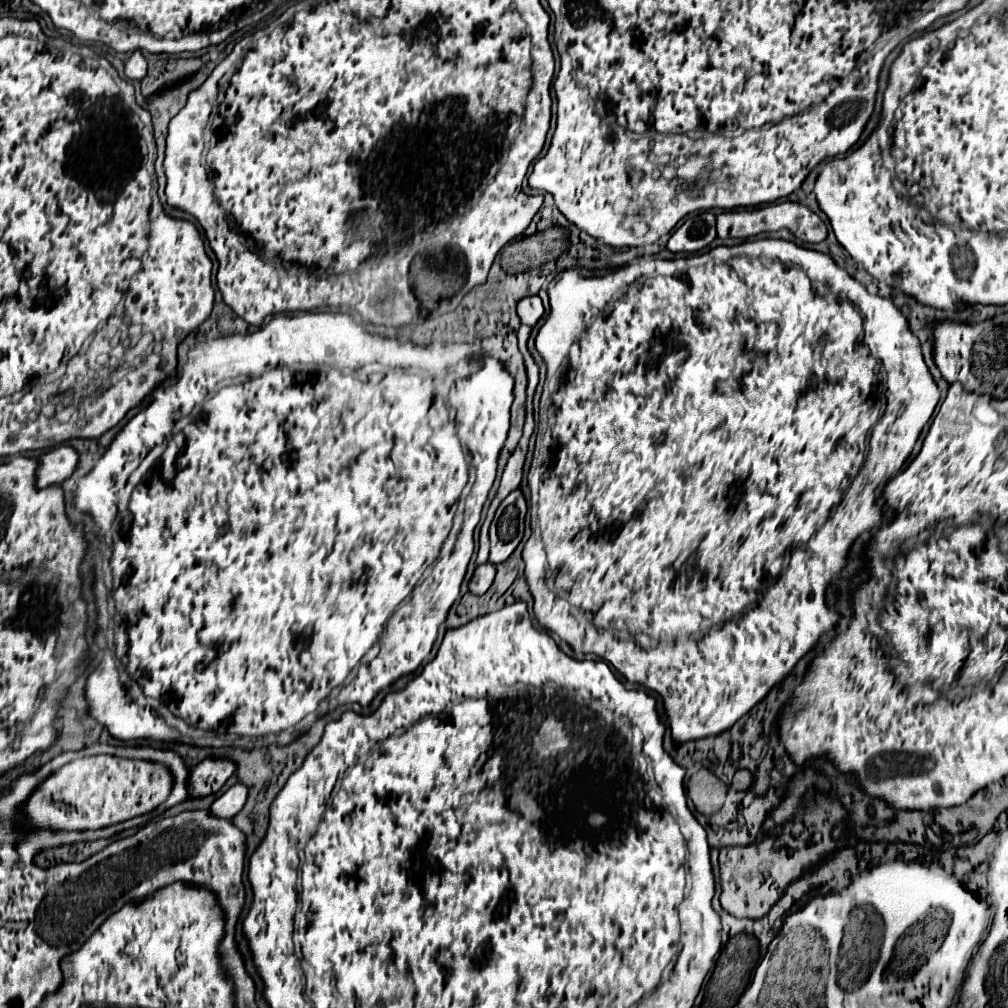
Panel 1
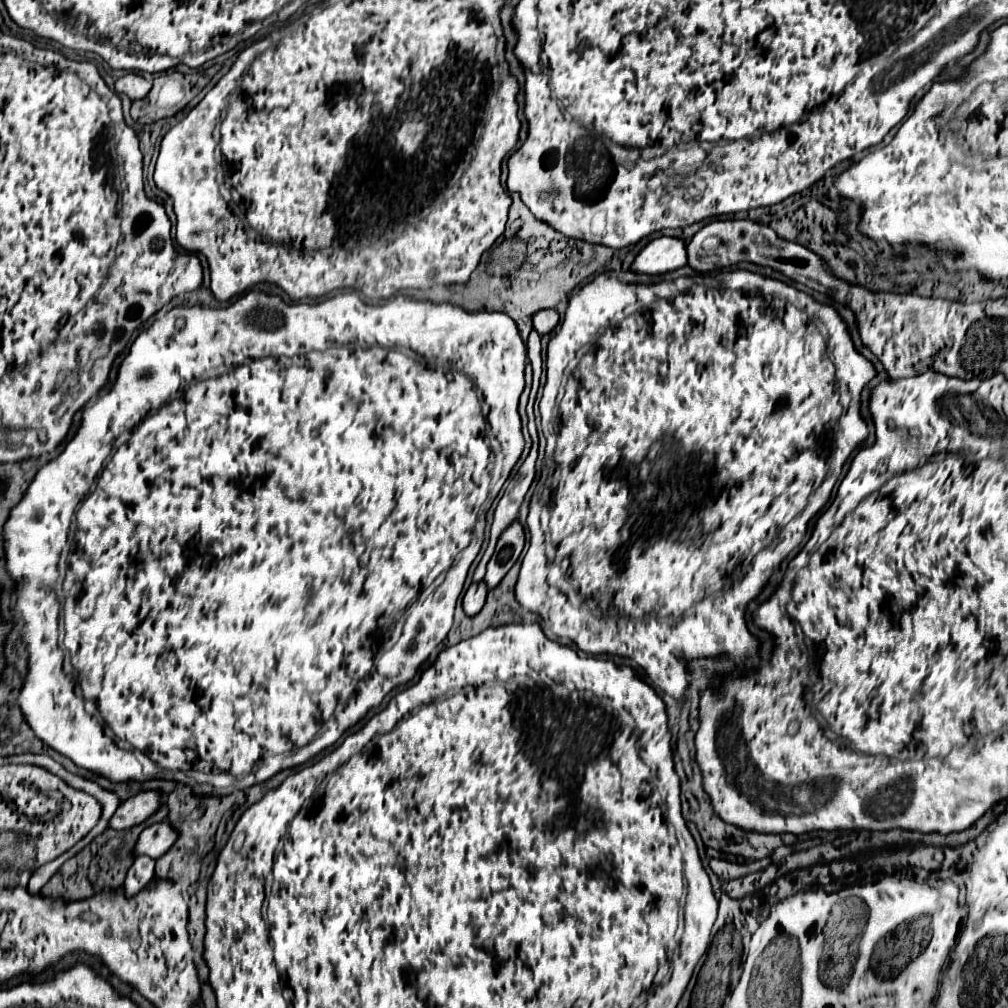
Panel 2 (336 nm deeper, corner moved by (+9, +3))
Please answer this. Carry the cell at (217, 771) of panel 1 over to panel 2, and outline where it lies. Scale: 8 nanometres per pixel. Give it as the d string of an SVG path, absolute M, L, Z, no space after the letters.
M145 790L139 792L137 796L127 798L113 814L109 826L115 830L127 830L131 826L145 822L149 816L153 816L159 810L161 798L163 794L159 790Z

